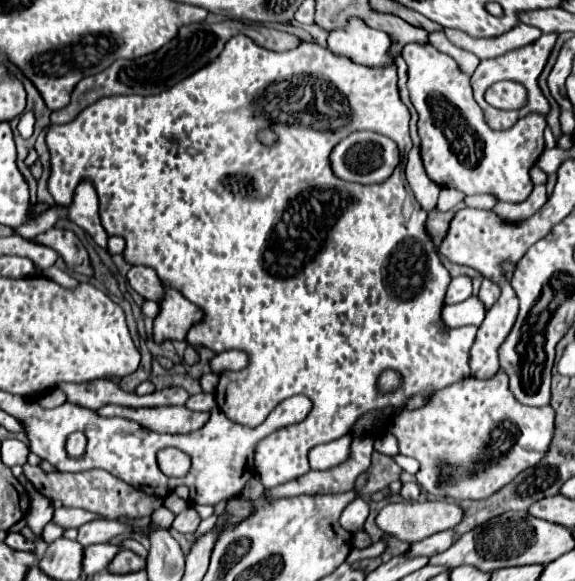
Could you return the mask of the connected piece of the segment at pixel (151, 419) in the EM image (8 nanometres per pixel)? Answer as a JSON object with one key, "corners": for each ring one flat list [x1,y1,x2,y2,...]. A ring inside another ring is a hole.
{"corners":[[106,405,98,411,106,417,126,417,136,423,140,423,146,429,152,429,156,433,190,433,196,427,202,427,208,413,190,411,180,405,168,405,168,407,142,407,142,409,130,409,120,405]]}

